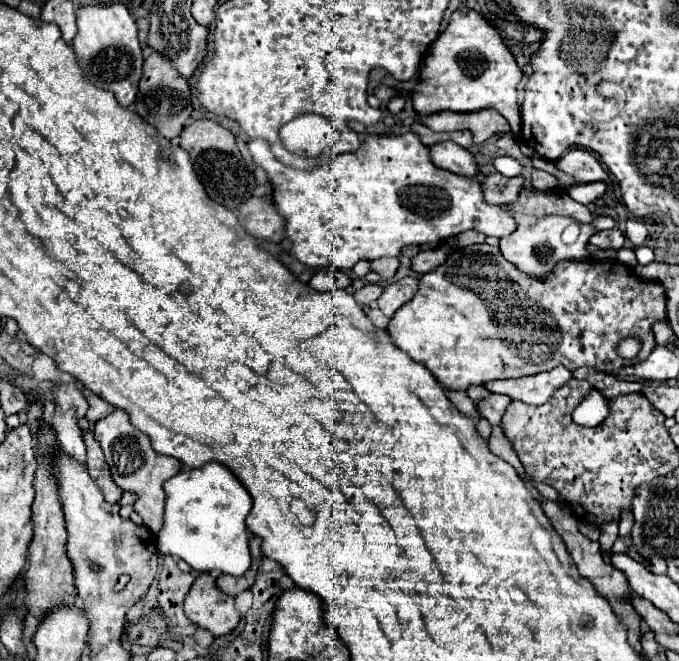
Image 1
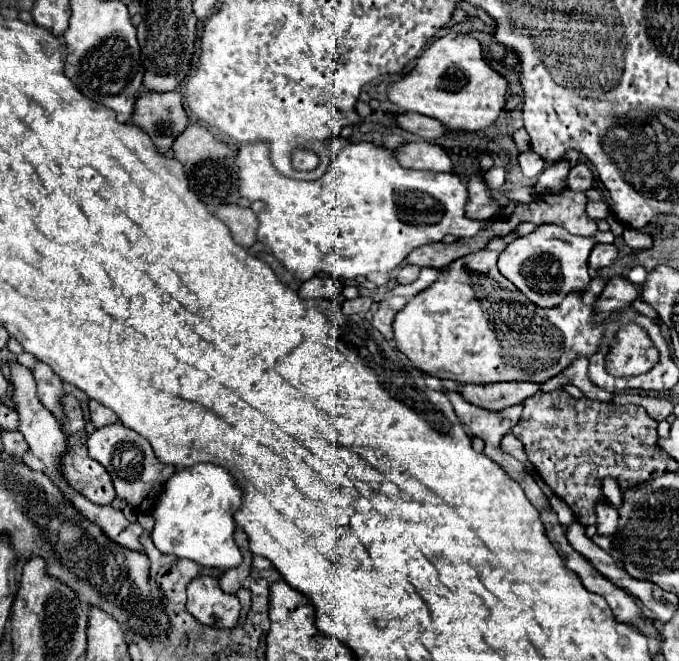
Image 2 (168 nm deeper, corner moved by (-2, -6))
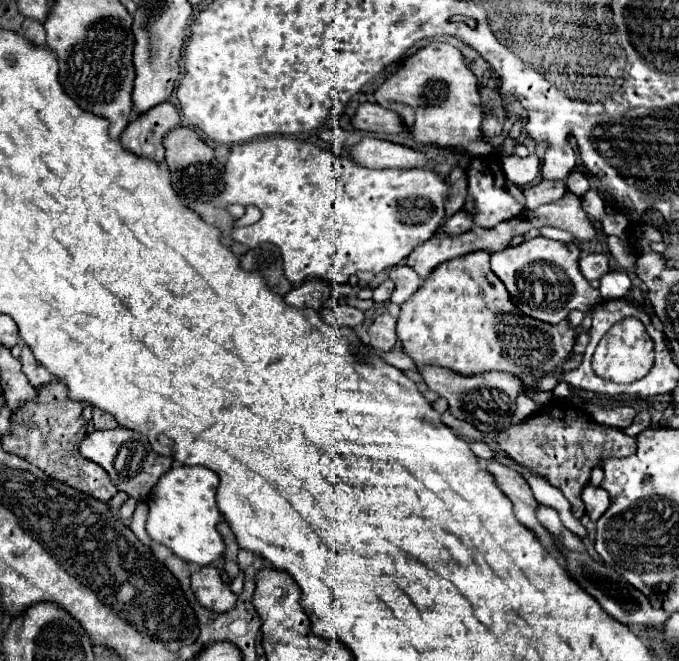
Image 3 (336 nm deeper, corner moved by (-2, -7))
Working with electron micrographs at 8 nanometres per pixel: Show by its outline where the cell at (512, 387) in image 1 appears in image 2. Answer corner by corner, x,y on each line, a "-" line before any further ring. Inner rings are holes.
504,381
504,383
488,383
488,385
458,385
460,395
486,411
502,411
516,403
522,403
526,397
538,393
538,383
528,381

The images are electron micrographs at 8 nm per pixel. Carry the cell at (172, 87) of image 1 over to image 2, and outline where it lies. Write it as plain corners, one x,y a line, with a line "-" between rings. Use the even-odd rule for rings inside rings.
178,91
142,93
136,101
130,123
140,127
160,153
166,153
188,125
182,95

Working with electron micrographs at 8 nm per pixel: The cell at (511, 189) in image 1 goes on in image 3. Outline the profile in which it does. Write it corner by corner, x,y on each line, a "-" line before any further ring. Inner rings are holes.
458,210
446,224
442,224
442,230
446,234
462,234
474,226
474,216
466,210

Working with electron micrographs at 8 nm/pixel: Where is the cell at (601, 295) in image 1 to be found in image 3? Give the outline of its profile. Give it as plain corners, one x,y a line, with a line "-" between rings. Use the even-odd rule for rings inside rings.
486,250
434,268
432,276
402,304
396,334
418,366
442,366
462,376
496,370
518,378
554,374
570,358
576,340
576,328
568,318
560,324
546,324
522,314
502,280
490,270

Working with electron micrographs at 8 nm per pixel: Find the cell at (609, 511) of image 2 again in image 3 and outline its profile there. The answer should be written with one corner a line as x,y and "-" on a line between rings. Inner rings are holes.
588,484
582,492
582,500
586,504
586,514
590,516
592,522
598,522
600,516
610,508
610,496
604,492
604,488
596,488

